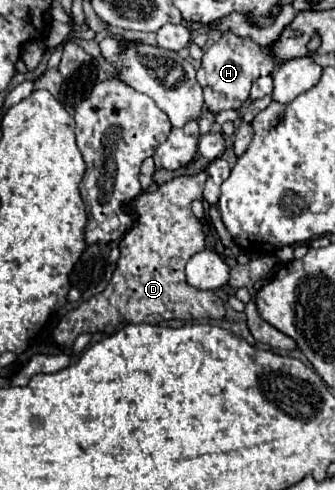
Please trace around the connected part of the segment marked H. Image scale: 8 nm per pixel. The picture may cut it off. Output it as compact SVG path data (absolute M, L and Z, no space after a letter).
M223 33L221 39L205 51L201 67L197 69L197 81L203 87L207 109L211 113L219 113L225 109L241 109L249 99L251 83L261 77L265 69L269 75L273 69L273 59L259 45L255 45L251 39L243 39L233 33Z

